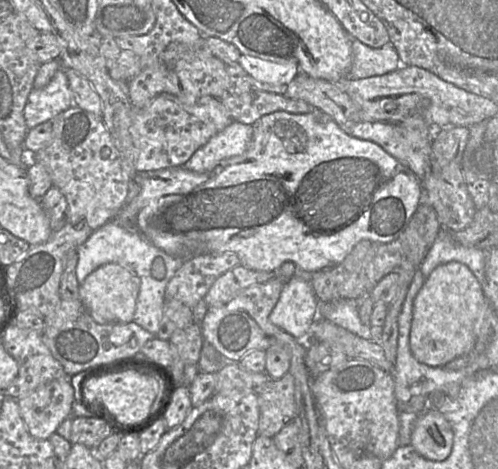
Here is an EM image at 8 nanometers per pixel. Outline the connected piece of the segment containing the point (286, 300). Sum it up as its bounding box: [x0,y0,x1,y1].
[269,276,320,340]

